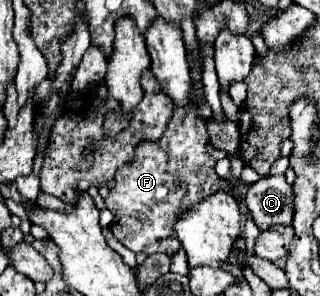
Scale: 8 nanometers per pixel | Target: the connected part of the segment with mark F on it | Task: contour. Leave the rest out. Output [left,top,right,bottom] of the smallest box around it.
[105,17,237,255]

